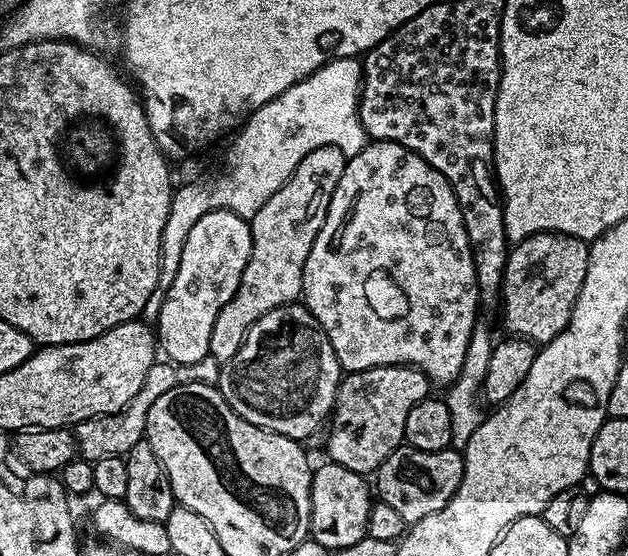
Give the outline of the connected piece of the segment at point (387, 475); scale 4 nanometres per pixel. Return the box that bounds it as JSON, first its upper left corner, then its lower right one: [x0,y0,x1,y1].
[376,444,466,523]

